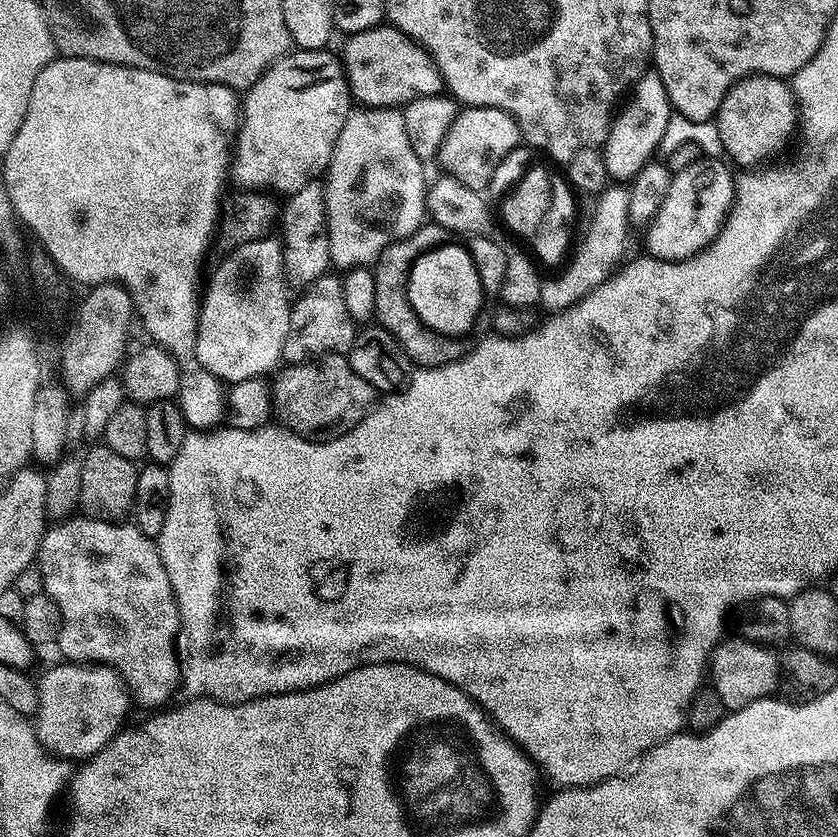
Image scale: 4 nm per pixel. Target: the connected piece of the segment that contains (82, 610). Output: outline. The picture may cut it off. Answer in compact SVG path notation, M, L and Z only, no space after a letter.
M69 518L49 527L40 539L38 553L38 567L44 579L44 592L54 601L62 614L62 626L58 637L58 649L60 648L61 654L64 655L61 657L65 661L77 664L91 664L93 666L112 668L120 676L124 687L128 689L129 697L135 703L137 700L142 707L152 708L148 710L163 709L169 703L167 700L175 694L176 688L178 692L182 684L180 657L176 655L176 637L180 634L180 611L176 605L177 600L174 598L174 590L170 586L170 578L166 574L166 566L162 566L162 558L160 557L157 541L153 537L139 532L136 529L136 525L131 522L109 522L91 518L76 519Z

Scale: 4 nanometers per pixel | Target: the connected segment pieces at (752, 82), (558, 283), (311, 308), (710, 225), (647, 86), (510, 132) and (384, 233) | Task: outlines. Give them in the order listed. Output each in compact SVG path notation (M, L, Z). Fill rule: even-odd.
M746 76L733 84L726 98L722 98L722 106L715 114L714 123L718 126L718 134L722 134L724 156L733 165L760 166L791 136L793 139L798 128L796 97L779 76Z
M609 186L595 200L596 209L592 212L592 221L589 222L584 237L581 240L579 237L570 259L563 265L564 273L540 281L539 307L545 308L545 313L555 314L569 308L571 304L576 304L586 293L594 290L617 271L618 265L625 259L624 243L628 240L628 228L630 229L627 187Z
M325 274L303 289L304 296L295 297L290 314L290 330L284 343L283 359L288 362L308 362L325 353L346 354L356 340L358 325L350 318L342 299L342 279Z
M701 158L673 175L666 202L662 202L646 228L649 257L685 260L711 244L732 208L734 172L731 170L723 159Z
M655 70L645 72L636 81L627 100L615 113L608 136L602 145L606 170L609 177L616 182L631 181L638 174L638 170L642 170L642 166L649 164L655 157L652 155L657 155L662 134L666 134L668 120L674 114L672 103L666 94L666 86L662 86L662 78Z
M468 106L457 113L436 160L447 175L454 176L471 189L482 192L491 182L500 162L515 148L521 138L518 123L508 112L494 107Z
M367 106L357 107L348 113L346 122L342 126L342 134L338 134L338 142L334 146L334 154L328 163L328 171L323 177L324 186L324 223L328 226L328 259L333 265L336 264L340 270L350 268L367 268L375 265L386 249L398 240L404 240L408 236L414 235L426 220L426 179L424 180L425 161L414 154L410 147L410 140L406 138L406 122L403 111L399 107L395 108L369 108Z

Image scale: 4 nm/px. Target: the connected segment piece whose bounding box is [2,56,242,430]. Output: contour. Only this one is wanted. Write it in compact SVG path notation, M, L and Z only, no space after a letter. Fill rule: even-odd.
M69 56L53 58L44 67L42 74L38 74L34 90L30 94L30 102L26 106L26 118L22 118L18 134L14 134L14 142L10 142L10 146L2 153L2 182L8 191L13 213L18 220L20 216L21 222L37 236L35 239L49 252L64 276L77 285L120 284L130 294L135 315L148 331L147 339L162 351L168 352L177 366L180 413L184 415L185 425L192 430L211 430L221 423L224 416L221 381L210 375L202 366L202 362L198 362L196 327L200 321L202 303L200 271L204 268L204 255L207 254L208 247L214 244L214 237L222 220L224 183L230 180L230 165L234 155L233 133L241 123L241 113L242 100L237 89L228 88L225 84L196 84L192 80L175 80L150 70L128 68L125 64L103 64L101 60L83 60Z

